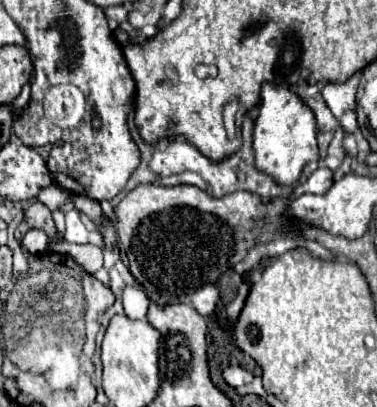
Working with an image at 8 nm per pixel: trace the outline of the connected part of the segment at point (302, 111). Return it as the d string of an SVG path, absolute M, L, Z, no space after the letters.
M264 85L260 115L254 123L254 167L280 185L294 185L306 163L318 159L316 119L304 101L282 85Z

